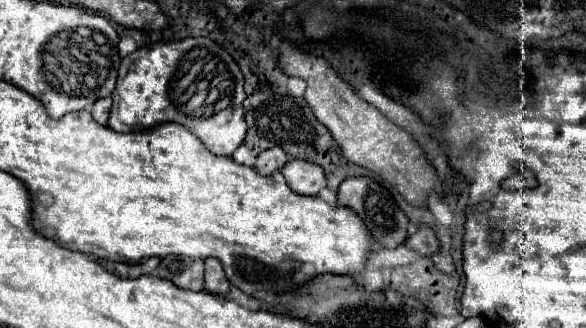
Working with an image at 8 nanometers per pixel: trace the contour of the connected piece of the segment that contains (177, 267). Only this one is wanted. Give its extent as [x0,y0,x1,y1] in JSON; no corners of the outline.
[157,256,203,290]

